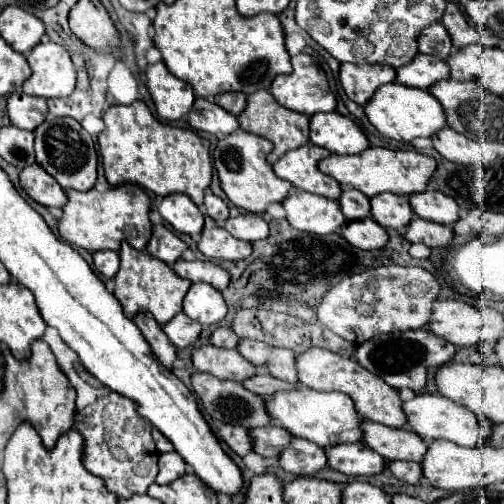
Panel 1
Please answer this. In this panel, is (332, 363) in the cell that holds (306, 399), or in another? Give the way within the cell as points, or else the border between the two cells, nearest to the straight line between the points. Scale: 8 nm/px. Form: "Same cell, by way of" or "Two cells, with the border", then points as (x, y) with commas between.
Two cells, with the border (299, 386), (313, 390), (325, 392), (339, 391), (347, 394), (354, 402), (354, 409), (362, 419)

